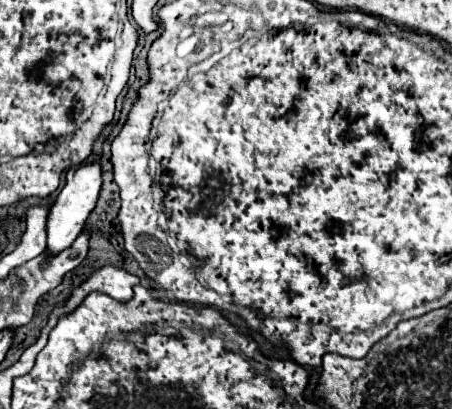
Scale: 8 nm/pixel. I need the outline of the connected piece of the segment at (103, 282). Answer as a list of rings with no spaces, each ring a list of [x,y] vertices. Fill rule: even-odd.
[[[105,266],[103,270],[95,270],[95,274],[91,274],[91,278],[83,282],[81,288],[73,292],[71,298],[75,298],[73,304],[79,306],[79,302],[87,298],[87,294],[101,292],[115,298],[117,302],[129,302],[133,298],[133,286],[137,284],[139,284],[137,276],[127,274],[125,270],[115,266]]]

